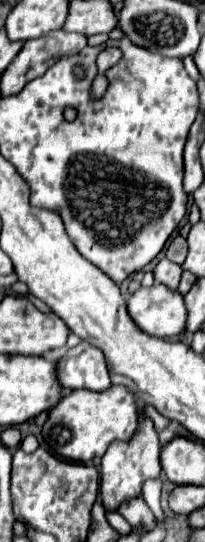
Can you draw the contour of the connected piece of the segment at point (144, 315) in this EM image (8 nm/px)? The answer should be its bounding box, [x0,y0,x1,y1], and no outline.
[127,284,187,338]

